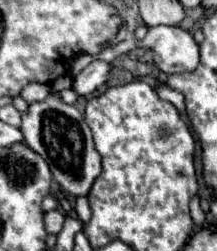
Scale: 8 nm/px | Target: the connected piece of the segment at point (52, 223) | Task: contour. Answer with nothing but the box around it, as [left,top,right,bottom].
[45,211,65,235]

